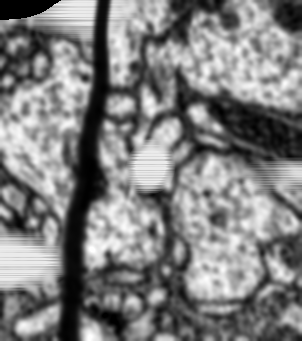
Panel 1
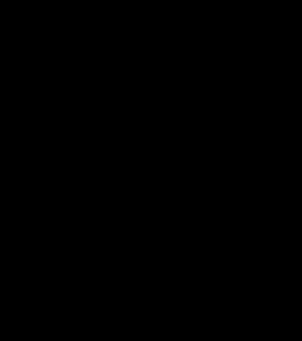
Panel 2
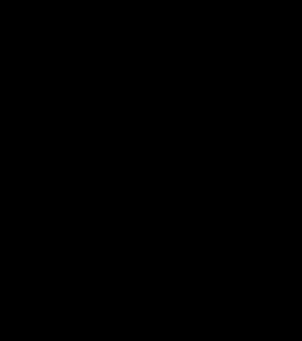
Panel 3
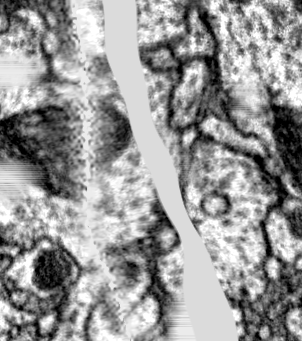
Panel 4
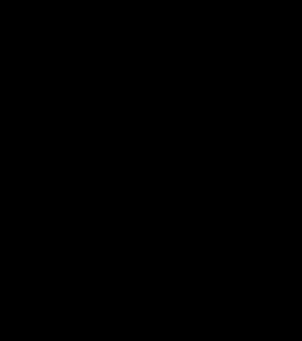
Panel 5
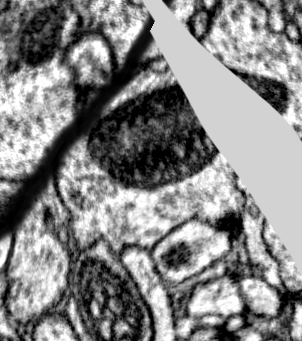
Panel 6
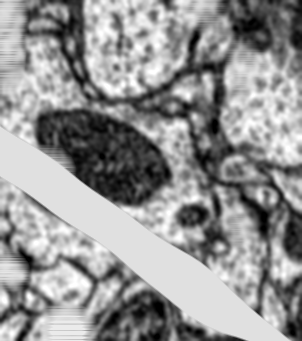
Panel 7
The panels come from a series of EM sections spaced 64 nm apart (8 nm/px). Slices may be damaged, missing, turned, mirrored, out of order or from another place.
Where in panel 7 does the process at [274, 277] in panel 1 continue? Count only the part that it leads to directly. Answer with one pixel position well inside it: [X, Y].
[292, 255]

